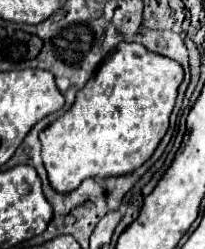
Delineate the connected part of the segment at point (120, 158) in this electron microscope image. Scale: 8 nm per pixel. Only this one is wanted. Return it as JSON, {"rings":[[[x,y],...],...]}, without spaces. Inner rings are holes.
{"rings":[[[120,43],[114,53],[110,53],[110,57],[100,65],[94,77],[76,93],[72,107],[40,133],[42,159],[54,191],[68,193],[76,189],[86,177],[106,179],[138,169],[154,153],[168,131],[168,117],[172,113],[176,91],[182,79],[184,71],[178,61],[152,53],[140,43]]]}

